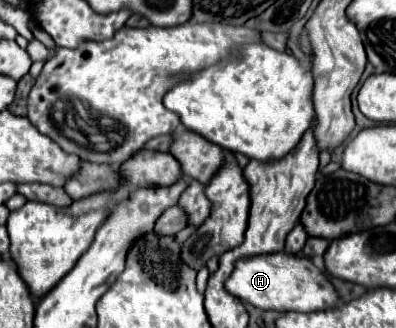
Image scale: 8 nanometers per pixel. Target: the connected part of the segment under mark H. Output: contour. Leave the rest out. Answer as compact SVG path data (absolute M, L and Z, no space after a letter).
M270 253L256 255L248 259L240 259L236 263L236 271L226 281L228 293L250 303L258 309L274 309L274 311L318 311L338 307L338 293L330 279L318 269L308 257L286 255L286 253Z

